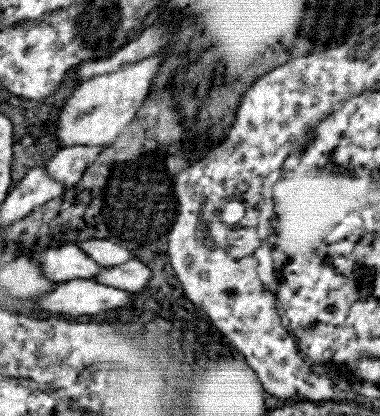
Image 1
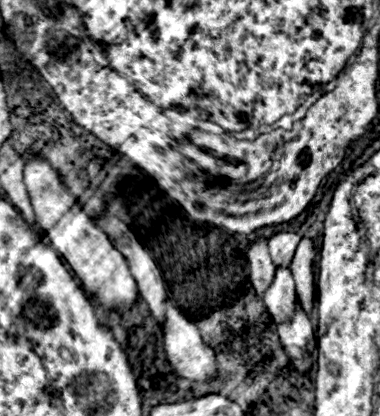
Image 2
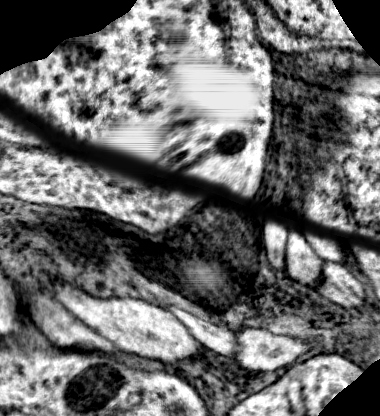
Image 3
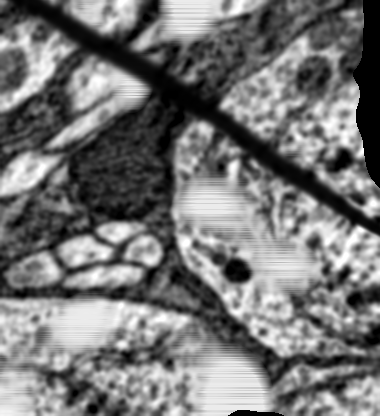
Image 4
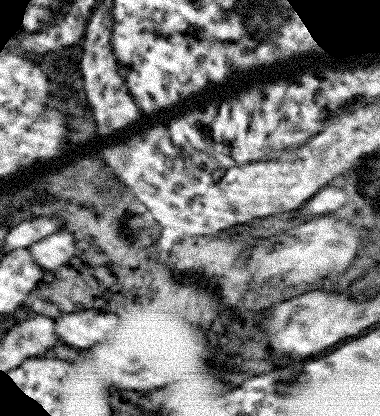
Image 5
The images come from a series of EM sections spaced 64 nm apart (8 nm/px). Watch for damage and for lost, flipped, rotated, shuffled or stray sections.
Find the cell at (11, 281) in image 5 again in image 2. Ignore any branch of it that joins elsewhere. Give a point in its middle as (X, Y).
(280, 297)

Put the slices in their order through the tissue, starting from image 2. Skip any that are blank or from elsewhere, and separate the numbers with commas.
2, 4, 3, 1, 5

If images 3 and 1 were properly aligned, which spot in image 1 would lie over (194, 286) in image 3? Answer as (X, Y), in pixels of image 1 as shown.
(132, 170)

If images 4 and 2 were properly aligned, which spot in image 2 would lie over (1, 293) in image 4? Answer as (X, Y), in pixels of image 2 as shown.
(317, 384)

